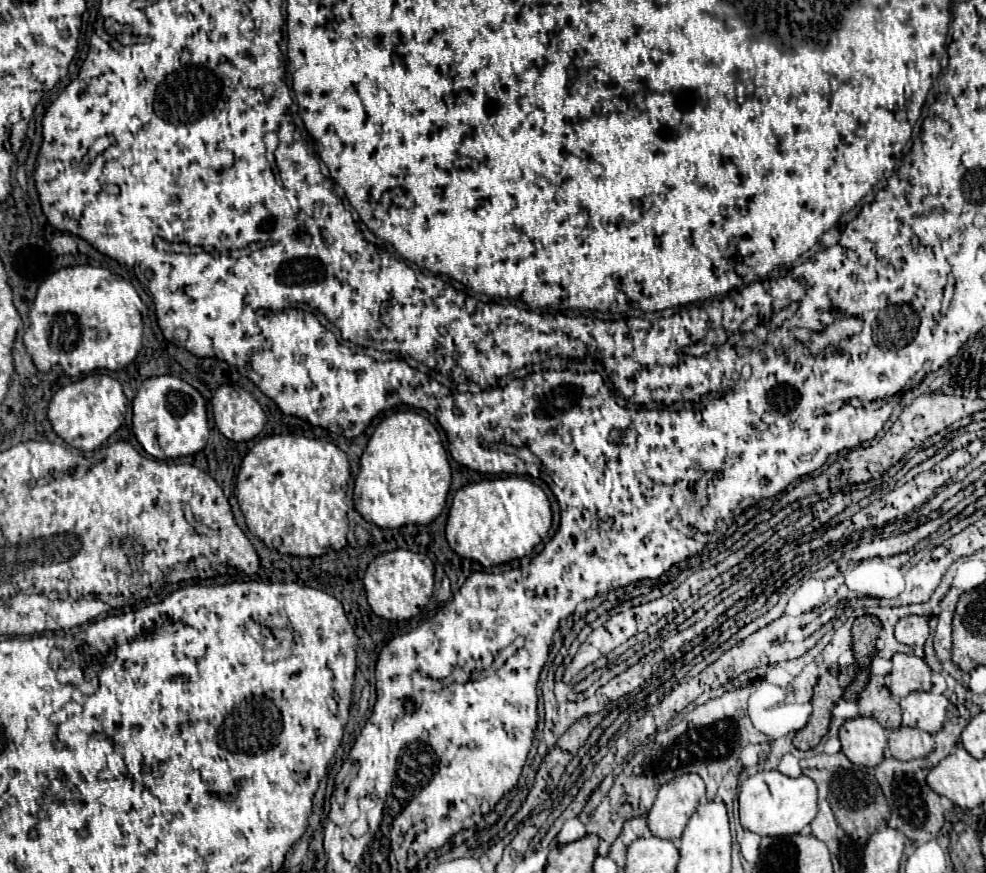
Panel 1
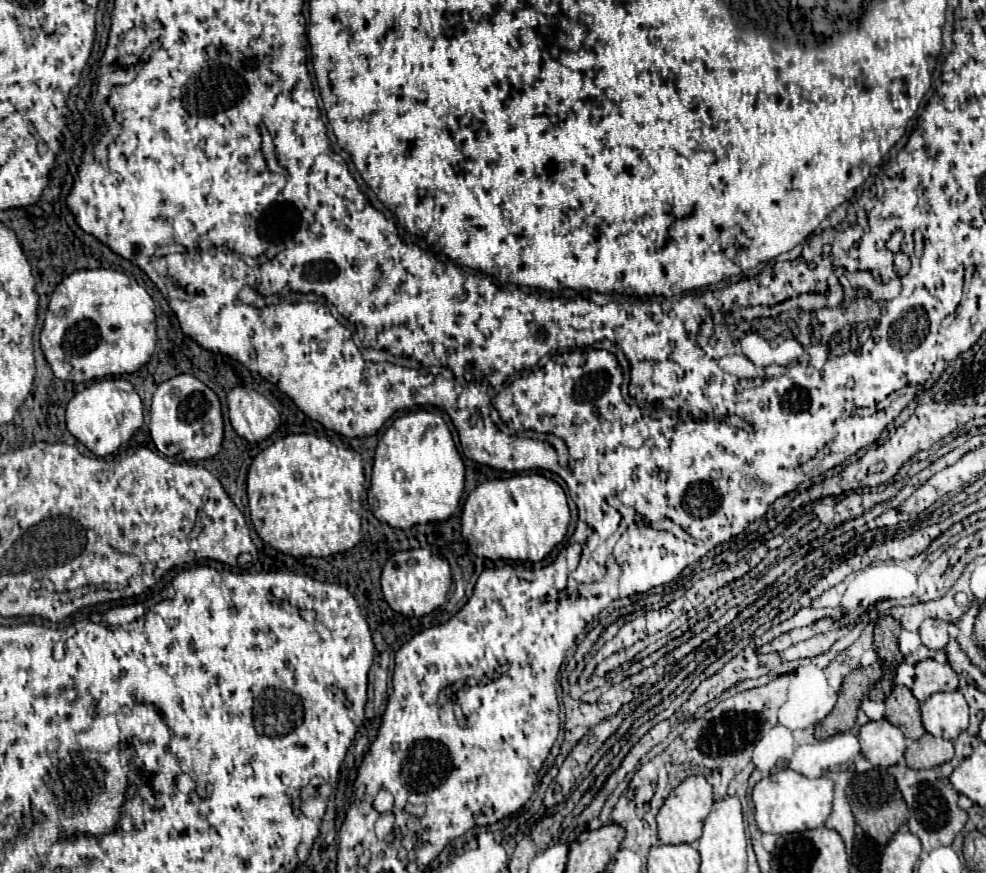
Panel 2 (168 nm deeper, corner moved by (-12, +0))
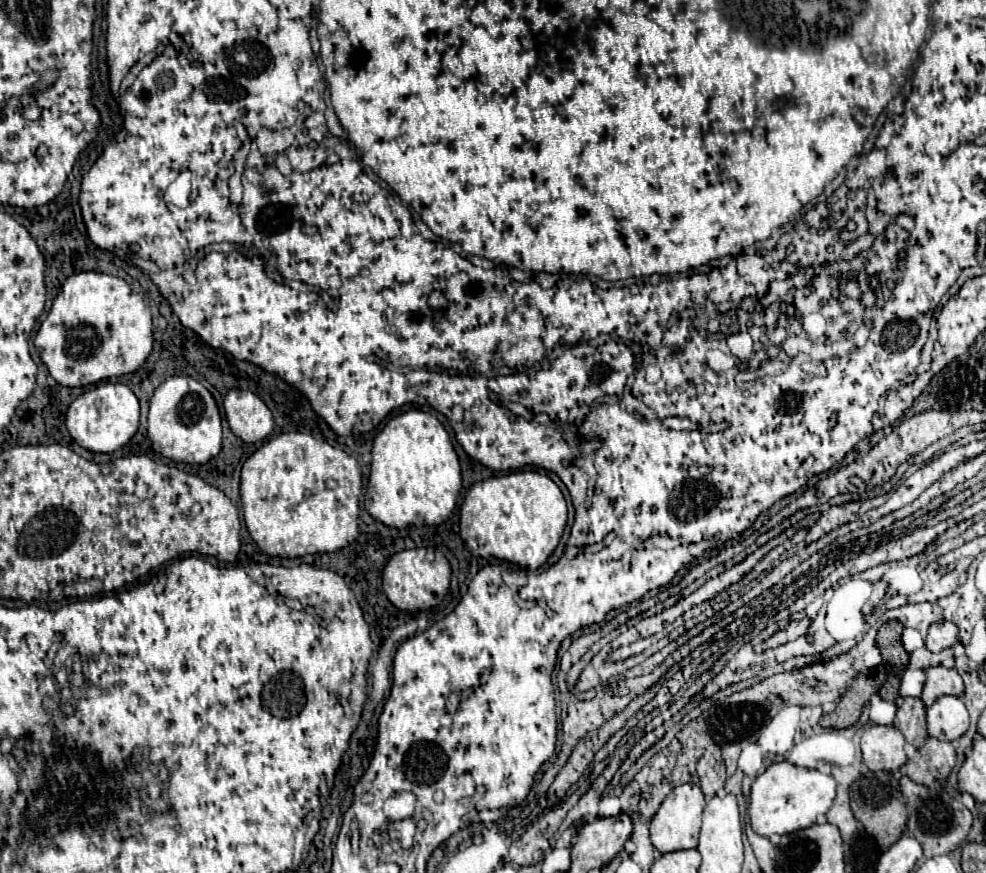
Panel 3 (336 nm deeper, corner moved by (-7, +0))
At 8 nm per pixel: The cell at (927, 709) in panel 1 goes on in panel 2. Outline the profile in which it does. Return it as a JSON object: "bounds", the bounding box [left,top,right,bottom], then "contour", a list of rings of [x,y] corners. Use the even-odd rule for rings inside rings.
{"bounds":[922,691,968,739],"contour":[[[960,691],[934,693],[922,703],[922,723],[934,737],[956,739],[968,727],[968,703]]]}

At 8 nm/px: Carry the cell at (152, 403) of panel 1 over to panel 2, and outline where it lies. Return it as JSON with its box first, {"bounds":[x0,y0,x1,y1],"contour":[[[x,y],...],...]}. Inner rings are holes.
{"bounds":[150,375,224,461],"contour":[[[176,375],[158,385],[152,399],[150,437],[156,449],[166,457],[184,453],[184,461],[200,461],[214,457],[222,447],[224,421],[218,395],[192,375]]]}

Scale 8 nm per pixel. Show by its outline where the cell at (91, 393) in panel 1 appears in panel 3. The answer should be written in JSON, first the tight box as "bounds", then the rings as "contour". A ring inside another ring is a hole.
{"bounds":[65,383,139,453],"contour":[[[101,383],[91,391],[79,395],[67,409],[65,419],[71,437],[93,453],[113,453],[123,447],[139,427],[139,401],[123,383]]]}

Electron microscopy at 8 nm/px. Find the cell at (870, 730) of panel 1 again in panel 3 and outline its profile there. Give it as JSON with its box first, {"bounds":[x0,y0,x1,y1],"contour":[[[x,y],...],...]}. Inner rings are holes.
{"bounds":[861,725,905,771],"contour":[[[869,725],[861,737],[863,763],[871,771],[897,771],[905,761],[905,737],[893,725]]]}

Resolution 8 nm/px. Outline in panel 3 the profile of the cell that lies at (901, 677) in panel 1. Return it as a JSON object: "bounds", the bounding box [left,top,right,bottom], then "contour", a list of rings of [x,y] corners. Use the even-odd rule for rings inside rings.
{"bounds":[921,665,963,707],"contour":[[[937,665],[937,667],[929,667],[925,675],[927,679],[925,679],[923,693],[921,693],[921,701],[925,703],[925,707],[933,705],[933,701],[941,695],[961,695],[963,693],[963,679],[955,669]]]}

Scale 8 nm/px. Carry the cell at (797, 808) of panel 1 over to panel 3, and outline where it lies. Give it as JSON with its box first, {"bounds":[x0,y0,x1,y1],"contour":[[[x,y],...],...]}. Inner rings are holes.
{"bounds":[749,761,835,837],"contour":[[[787,761],[775,763],[767,767],[751,785],[749,797],[749,817],[755,833],[763,837],[771,837],[773,833],[785,835],[793,831],[801,831],[817,823],[819,815],[825,815],[831,809],[835,799],[835,779],[831,775],[795,767]]]}

